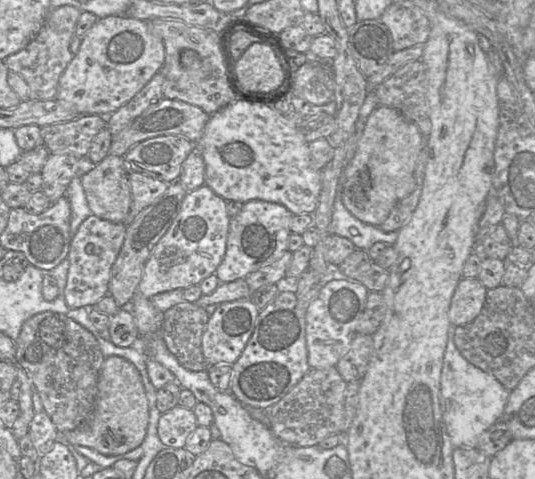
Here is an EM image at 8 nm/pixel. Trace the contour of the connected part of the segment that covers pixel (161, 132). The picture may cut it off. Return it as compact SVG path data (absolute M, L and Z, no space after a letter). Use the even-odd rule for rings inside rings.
M164 97L113 136L109 155L123 157L137 143L157 136L181 135L196 144L201 139L210 116L198 106Z

